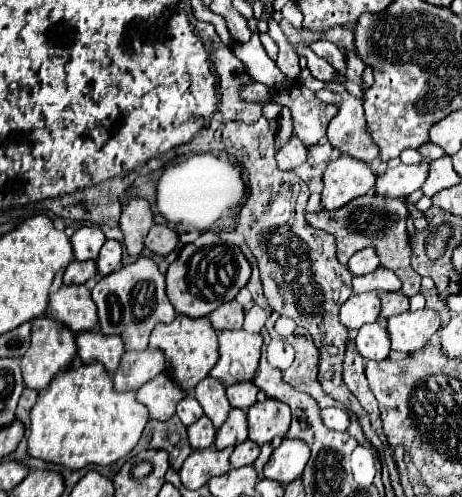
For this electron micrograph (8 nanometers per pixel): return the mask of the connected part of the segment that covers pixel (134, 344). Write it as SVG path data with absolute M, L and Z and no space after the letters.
M138 257L134 263L120 267L118 271L102 277L92 289L92 299L98 307L100 333L120 335L126 351L144 351L148 337L158 323L176 319L176 311L166 297L164 275L150 257Z

